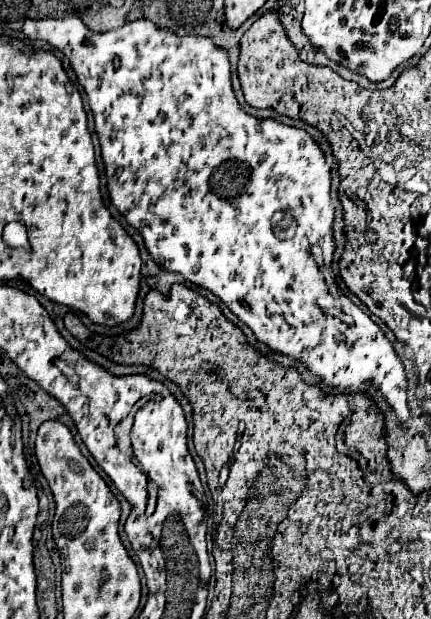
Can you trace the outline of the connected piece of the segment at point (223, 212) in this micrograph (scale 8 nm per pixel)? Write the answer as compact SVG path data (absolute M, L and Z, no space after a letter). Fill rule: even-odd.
M66 17L66 19L41 19L34 20L26 18L23 23L22 32L29 39L44 39L52 47L60 49L68 59L70 65L78 77L78 83L84 87L88 95L88 105L94 115L94 129L100 139L100 149L102 149L102 159L106 165L106 179L108 179L108 193L112 205L122 211L122 215L128 219L132 227L140 231L144 237L146 249L154 259L162 259L162 267L168 271L182 273L190 283L196 283L208 291L212 291L216 297L220 297L230 311L244 321L254 335L258 337L260 343L266 343L272 351L284 353L288 357L294 357L302 361L310 371L318 373L324 383L338 387L340 391L356 391L362 383L372 381L380 387L382 395L390 403L390 407L396 411L398 417L408 417L408 403L406 403L406 373L402 367L400 357L396 355L392 343L384 337L382 329L360 309L354 305L350 297L346 297L338 283L336 275L332 271L332 255L334 255L334 235L332 235L332 221L334 221L334 203L330 199L330 163L326 161L322 149L318 143L304 131L296 127L282 125L274 119L258 121L250 115L246 115L232 91L230 83L230 63L228 63L228 53L224 49L218 49L212 39L200 37L200 35L184 35L178 37L172 31L160 29L150 21L134 21L126 23L118 29L106 31L106 33L94 33L84 27L84 23L78 17ZM288 205L296 217L296 235L292 239L280 241L272 233L272 215Z

